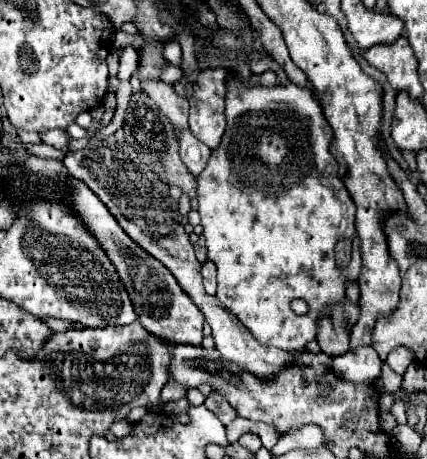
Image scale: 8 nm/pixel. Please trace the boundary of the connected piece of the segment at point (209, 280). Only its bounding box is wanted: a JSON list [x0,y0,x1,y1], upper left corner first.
[201,260,217,296]

